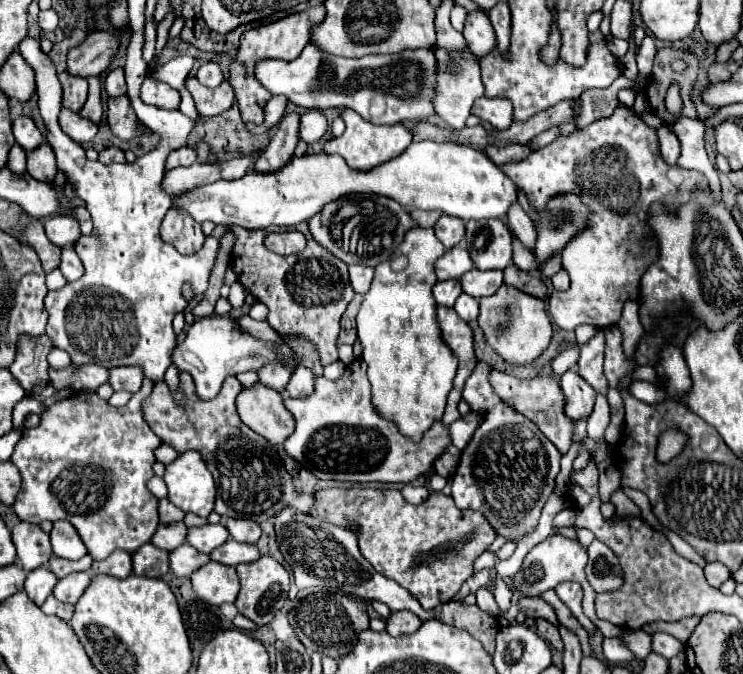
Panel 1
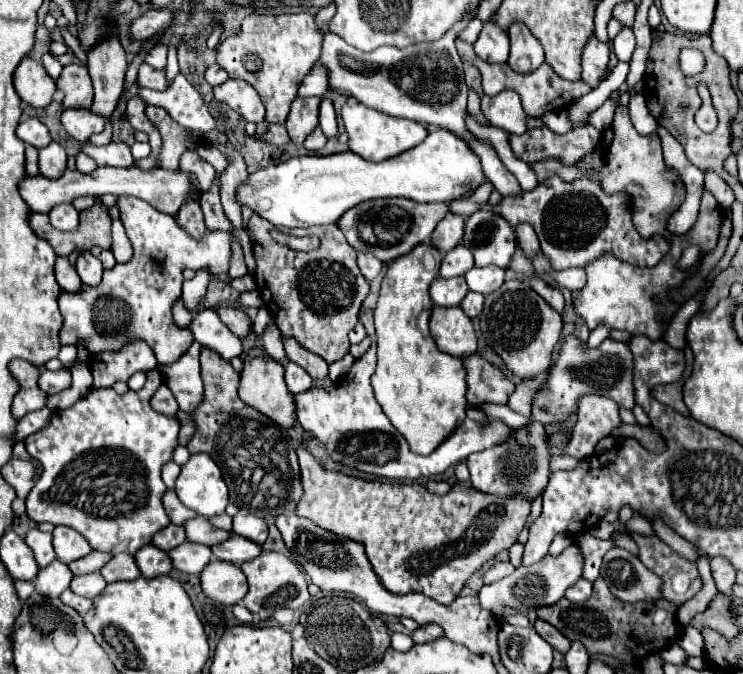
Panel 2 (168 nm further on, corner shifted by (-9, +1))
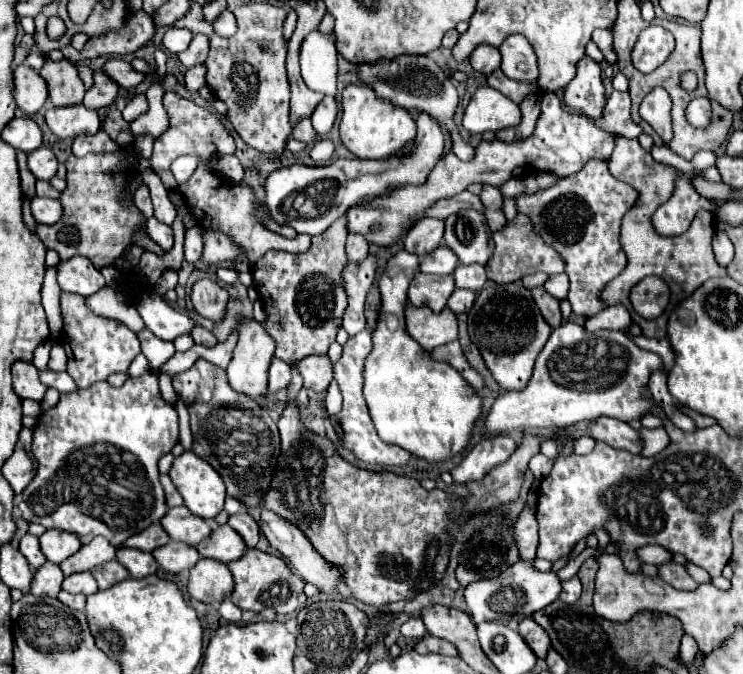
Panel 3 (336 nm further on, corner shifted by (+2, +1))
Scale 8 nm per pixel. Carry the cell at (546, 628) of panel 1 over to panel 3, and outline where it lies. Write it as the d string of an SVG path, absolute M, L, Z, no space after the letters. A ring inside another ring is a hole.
M530 616L520 622L518 632L520 632L520 636L526 640L526 644L532 648L532 652L538 658L546 658L546 654L550 650L550 638Z

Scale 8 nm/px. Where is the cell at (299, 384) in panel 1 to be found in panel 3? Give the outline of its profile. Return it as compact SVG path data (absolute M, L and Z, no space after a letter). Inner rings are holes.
M278 358L272 360L272 366L270 366L270 378L268 378L268 392L276 394L278 390L282 388L288 388L288 382L292 380L292 372L290 372L290 366Z

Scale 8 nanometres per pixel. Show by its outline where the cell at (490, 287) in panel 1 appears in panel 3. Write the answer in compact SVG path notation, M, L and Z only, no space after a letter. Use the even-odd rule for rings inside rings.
M460 264L454 270L454 280L456 280L456 288L466 288L466 290L478 292L486 284L488 276L486 276L486 268L480 264L470 264L470 266Z

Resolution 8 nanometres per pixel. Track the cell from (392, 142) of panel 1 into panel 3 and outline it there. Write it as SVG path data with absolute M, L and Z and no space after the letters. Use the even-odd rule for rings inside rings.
M352 84L342 92L342 116L340 116L340 140L356 158L374 158L382 160L398 150L404 144L416 138L416 122L414 118L402 110L392 106L386 100L378 100L370 88L362 84Z

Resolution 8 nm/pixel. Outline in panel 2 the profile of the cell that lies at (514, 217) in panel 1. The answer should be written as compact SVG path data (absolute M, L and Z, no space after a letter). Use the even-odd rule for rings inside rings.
M325 32L325 46L319 58L327 68L331 68L331 88L341 94L355 96L365 106L385 112L395 118L409 118L421 124L437 124L453 134L457 134L479 158L485 178L501 192L501 196L519 194L521 186L517 178L503 166L497 152L473 136L465 124L467 116L467 84L463 78L463 66L453 66L459 62L455 54L455 38L445 34L435 44L413 44L407 48L381 46L371 54L359 52L349 46L343 38L333 32Z

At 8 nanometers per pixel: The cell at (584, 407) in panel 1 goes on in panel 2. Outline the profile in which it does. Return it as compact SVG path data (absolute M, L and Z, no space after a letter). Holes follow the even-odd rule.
M599 396L581 398L577 422L567 446L563 448L563 454L577 460L587 458L593 454L595 444L601 438L611 436L613 430L619 426L621 418L619 418L619 406L615 406L615 402Z

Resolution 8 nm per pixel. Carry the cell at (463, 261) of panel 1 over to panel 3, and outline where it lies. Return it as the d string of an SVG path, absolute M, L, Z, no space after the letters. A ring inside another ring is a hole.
M438 246L434 252L422 258L420 272L444 276L444 274L452 274L456 266L458 266L456 254L452 254L452 250L448 250L446 246Z

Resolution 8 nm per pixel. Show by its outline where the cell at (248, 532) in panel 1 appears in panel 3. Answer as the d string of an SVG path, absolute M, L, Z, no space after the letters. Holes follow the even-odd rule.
M238 512L238 514L232 514L228 518L228 526L232 526L246 542L248 548L254 548L258 538L260 538L260 530L258 530L258 524L254 522L254 518L248 514L248 512Z

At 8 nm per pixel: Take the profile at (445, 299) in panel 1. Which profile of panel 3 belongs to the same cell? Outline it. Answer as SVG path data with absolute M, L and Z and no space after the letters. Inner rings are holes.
M418 272L410 284L408 302L412 306L428 306L434 312L440 312L446 306L454 288L456 286L452 276L432 276Z

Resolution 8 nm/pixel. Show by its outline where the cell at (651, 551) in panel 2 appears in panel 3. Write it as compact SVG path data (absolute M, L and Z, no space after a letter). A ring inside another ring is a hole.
M664 562L658 566L658 576L668 582L670 586L674 586L676 590L696 590L698 584L688 576L688 572L684 570L684 566L676 564L676 562Z

